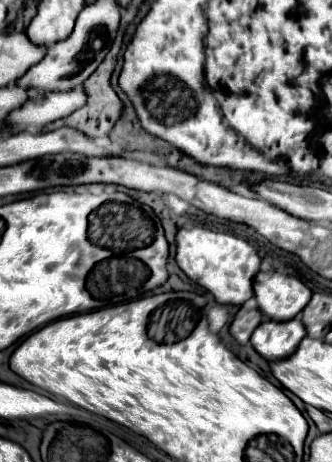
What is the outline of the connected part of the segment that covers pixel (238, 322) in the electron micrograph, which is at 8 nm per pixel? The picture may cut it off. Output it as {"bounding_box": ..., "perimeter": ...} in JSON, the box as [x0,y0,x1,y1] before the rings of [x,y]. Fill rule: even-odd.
{"bounding_box":[229,309,263,345],"perimeter":[[[239,309],[239,313],[235,315],[229,331],[233,335],[233,339],[239,343],[239,345],[245,345],[251,337],[251,333],[263,323],[263,315],[259,309],[251,309],[251,311],[245,311],[245,309]]]}

